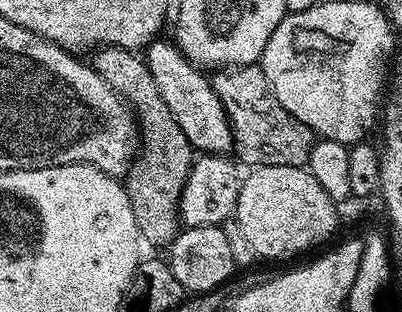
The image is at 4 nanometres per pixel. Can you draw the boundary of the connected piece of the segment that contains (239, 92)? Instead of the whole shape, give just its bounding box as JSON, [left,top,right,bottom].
[210,66,317,169]

